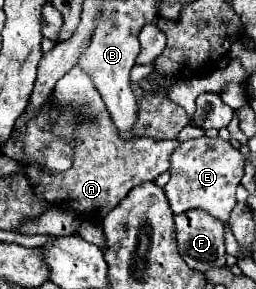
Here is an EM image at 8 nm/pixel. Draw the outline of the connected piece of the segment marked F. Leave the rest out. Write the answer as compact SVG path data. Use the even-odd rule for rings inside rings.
M190 211L174 215L174 225L178 251L188 267L204 273L212 267L226 265L224 225L218 219L212 219L200 211Z

